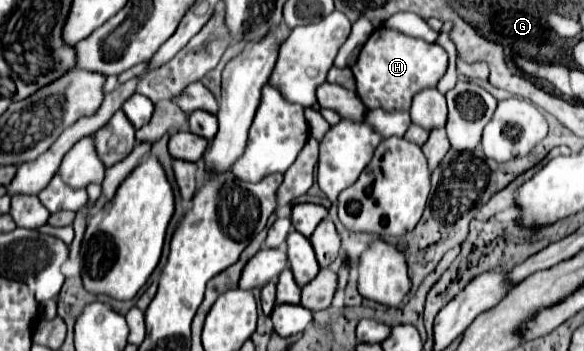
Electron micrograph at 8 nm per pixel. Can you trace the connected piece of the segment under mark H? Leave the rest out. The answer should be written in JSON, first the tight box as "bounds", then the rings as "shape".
{"bounds":[352,27,448,111],"shape":[[[380,27],[370,35],[366,45],[362,47],[362,51],[358,55],[358,61],[352,67],[352,73],[356,77],[356,89],[358,89],[356,93],[368,109],[382,107],[386,111],[398,111],[398,109],[408,109],[410,107],[412,97],[416,95],[416,91],[422,91],[424,87],[434,87],[438,83],[438,79],[444,75],[446,67],[448,67],[448,55],[438,43],[426,43],[420,37],[410,37],[410,35],[404,35],[396,29]]]}

